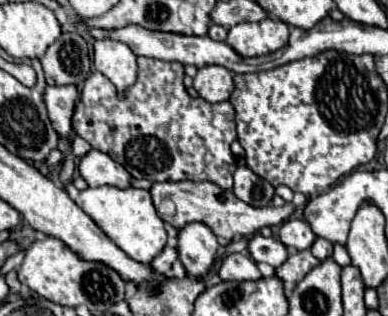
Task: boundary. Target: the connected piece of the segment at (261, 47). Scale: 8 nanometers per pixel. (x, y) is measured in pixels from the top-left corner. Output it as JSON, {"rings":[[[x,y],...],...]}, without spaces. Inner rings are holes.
{"rings":[[[265,18],[261,22],[241,22],[229,30],[227,44],[241,56],[265,56],[281,50],[289,40],[289,26],[283,20]]]}

